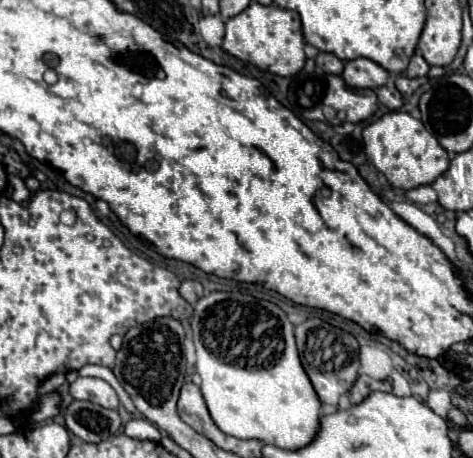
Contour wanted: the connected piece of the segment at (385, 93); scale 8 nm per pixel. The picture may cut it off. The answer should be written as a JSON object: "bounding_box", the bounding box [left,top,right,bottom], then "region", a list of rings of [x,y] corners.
{"bounding_box":[376,87,402,109],"region":[[[378,87],[376,89],[376,95],[378,95],[378,101],[388,107],[388,109],[400,109],[402,107],[402,95],[398,91],[390,91],[388,87]]]}

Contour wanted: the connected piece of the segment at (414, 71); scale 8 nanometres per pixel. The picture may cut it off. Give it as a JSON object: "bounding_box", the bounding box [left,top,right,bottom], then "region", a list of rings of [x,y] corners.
{"bounding_box":[404,51,428,79],"region":[[[416,51],[414,53],[414,57],[410,59],[410,65],[408,65],[408,69],[404,71],[404,75],[408,77],[408,79],[414,79],[414,77],[424,77],[426,73],[428,73],[428,63],[424,61],[424,57],[420,55],[420,51]]]}

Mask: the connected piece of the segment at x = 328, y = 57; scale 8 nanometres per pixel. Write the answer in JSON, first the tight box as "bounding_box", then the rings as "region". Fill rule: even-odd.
{"bounding_box":[316,53,344,75],"region":[[[320,53],[316,57],[316,63],[318,63],[318,67],[322,67],[324,71],[334,73],[334,75],[340,75],[344,71],[344,63],[336,55],[332,55],[332,53]]]}

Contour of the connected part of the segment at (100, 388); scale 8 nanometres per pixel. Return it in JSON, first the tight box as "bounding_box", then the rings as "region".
{"bounding_box":[70,377,118,409],"region":[[[78,377],[70,385],[70,395],[74,399],[84,399],[84,401],[102,405],[106,409],[116,409],[118,407],[116,391],[106,381],[96,379],[96,377]]]}

